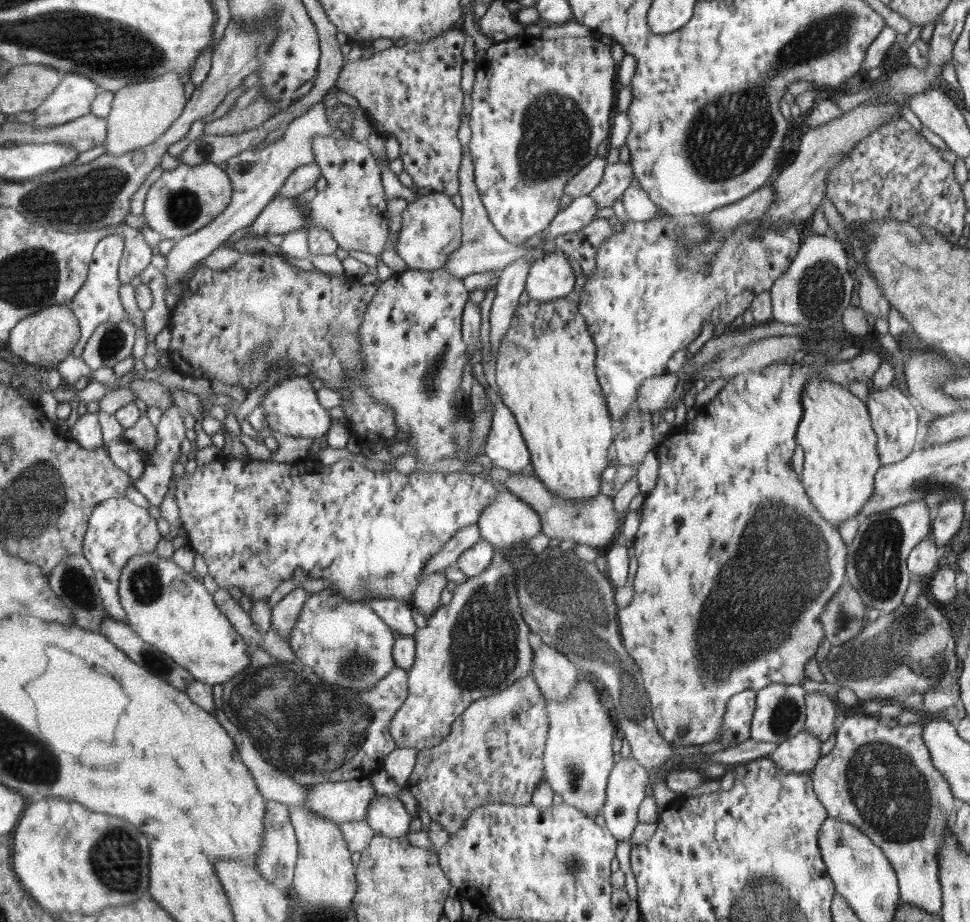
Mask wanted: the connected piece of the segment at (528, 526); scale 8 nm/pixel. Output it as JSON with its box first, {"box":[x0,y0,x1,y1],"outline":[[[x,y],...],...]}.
{"box":[477,483,543,550],"outline":[[[499,483],[499,494],[483,510],[477,522],[480,534],[497,550],[534,538],[543,530],[539,513],[520,501],[504,484]]]}

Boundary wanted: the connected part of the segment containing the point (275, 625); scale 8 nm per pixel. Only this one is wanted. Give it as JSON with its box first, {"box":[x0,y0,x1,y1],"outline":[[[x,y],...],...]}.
{"box":[271,587,306,640],"outline":[[[296,587],[271,608],[271,630],[280,633],[284,639],[290,640],[292,627],[296,625],[296,619],[302,611],[306,597],[306,590]]]}

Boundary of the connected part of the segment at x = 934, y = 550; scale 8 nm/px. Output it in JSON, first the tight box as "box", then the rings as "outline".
{"box":[907,534,942,576],"outline":[[[928,534],[910,551],[907,558],[908,570],[912,576],[934,574],[940,566],[942,555],[942,549],[934,544],[934,538]]]}

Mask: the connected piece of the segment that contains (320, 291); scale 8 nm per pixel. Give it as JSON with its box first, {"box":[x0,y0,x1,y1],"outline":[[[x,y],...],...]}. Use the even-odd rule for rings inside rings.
{"box":[167,252,399,450],"outline":[[[256,252],[251,255],[243,254],[234,266],[226,268],[226,270],[211,270],[208,266],[202,266],[200,264],[194,269],[195,273],[189,284],[183,289],[179,302],[170,310],[169,324],[167,327],[169,327],[172,333],[171,347],[168,350],[172,368],[179,373],[192,377],[206,378],[209,381],[218,380],[218,382],[228,384],[228,386],[240,386],[240,388],[249,392],[264,382],[268,376],[269,369],[281,361],[295,363],[298,367],[308,365],[310,366],[310,373],[314,374],[318,380],[322,380],[324,387],[329,388],[329,390],[336,390],[336,392],[340,394],[340,408],[343,411],[341,417],[347,421],[347,427],[345,429],[350,431],[352,436],[356,436],[356,440],[360,442],[363,450],[374,447],[389,448],[396,442],[394,436],[398,434],[399,425],[396,424],[395,412],[394,409],[392,409],[392,405],[386,405],[386,403],[382,403],[382,401],[378,401],[378,399],[372,397],[368,388],[360,383],[360,373],[362,373],[365,368],[365,357],[362,351],[363,344],[360,343],[360,336],[362,335],[363,320],[366,318],[366,310],[378,292],[376,283],[366,284],[364,286],[364,284],[359,284],[358,279],[353,279],[347,275],[335,276],[320,272],[320,270],[317,269],[306,272],[306,270],[300,270],[300,268],[288,264],[284,258],[280,258],[278,255]],[[344,382],[346,382],[346,386],[348,386],[348,390],[350,390],[350,397],[344,394]]]}

